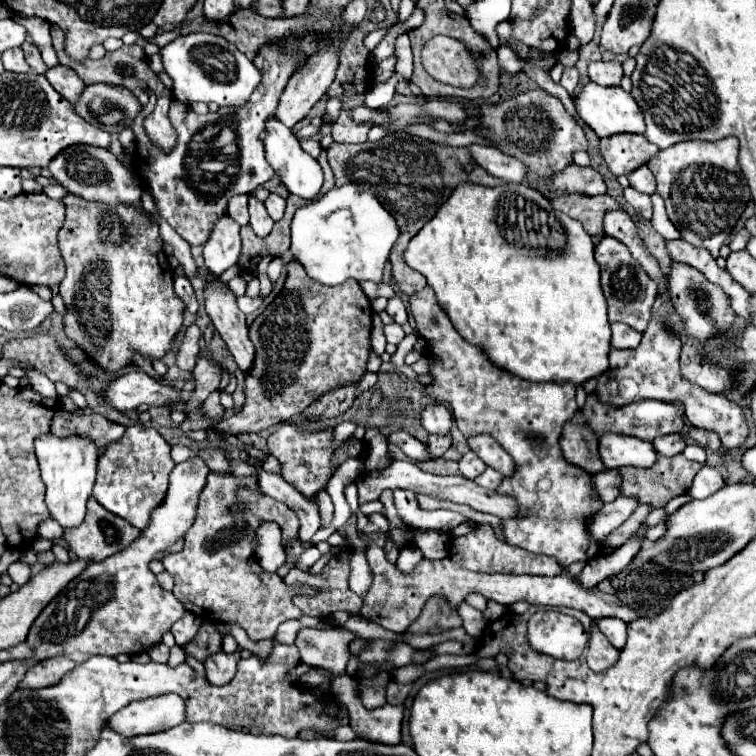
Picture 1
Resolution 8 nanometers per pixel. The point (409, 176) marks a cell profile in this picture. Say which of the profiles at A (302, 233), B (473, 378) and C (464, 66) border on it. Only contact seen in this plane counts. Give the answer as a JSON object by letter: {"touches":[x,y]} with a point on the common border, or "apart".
{"A":{"touches":[381,205]},"B":{"touches":[417,291]},"C":"apart"}

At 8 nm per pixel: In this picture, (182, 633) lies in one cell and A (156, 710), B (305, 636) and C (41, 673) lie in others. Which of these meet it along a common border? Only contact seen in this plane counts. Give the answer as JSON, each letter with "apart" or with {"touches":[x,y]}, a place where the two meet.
{"A":"apart","B":"apart","C":"apart"}

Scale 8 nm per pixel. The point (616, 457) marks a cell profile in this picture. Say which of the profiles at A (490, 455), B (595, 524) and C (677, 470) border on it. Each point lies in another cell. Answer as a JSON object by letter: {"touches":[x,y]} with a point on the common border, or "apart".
{"A":"apart","B":"apart","C":{"touches":[640,467]}}

